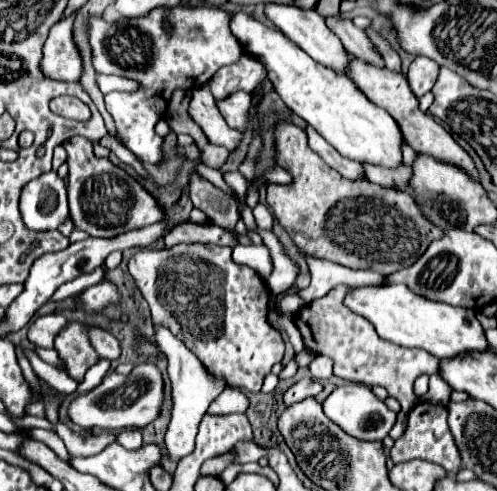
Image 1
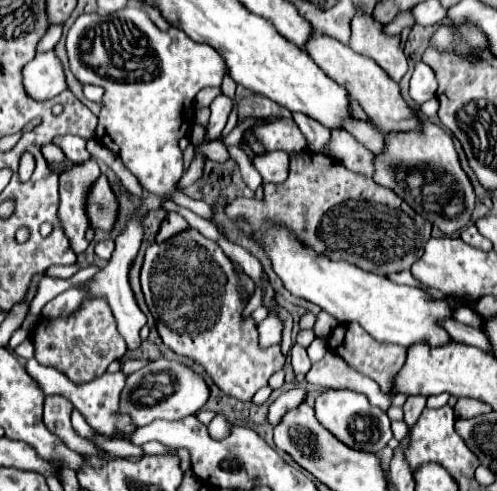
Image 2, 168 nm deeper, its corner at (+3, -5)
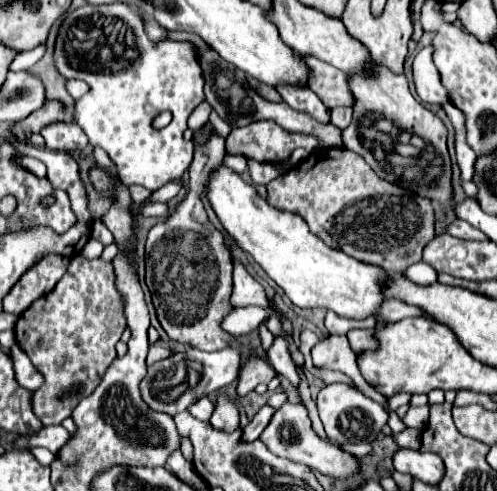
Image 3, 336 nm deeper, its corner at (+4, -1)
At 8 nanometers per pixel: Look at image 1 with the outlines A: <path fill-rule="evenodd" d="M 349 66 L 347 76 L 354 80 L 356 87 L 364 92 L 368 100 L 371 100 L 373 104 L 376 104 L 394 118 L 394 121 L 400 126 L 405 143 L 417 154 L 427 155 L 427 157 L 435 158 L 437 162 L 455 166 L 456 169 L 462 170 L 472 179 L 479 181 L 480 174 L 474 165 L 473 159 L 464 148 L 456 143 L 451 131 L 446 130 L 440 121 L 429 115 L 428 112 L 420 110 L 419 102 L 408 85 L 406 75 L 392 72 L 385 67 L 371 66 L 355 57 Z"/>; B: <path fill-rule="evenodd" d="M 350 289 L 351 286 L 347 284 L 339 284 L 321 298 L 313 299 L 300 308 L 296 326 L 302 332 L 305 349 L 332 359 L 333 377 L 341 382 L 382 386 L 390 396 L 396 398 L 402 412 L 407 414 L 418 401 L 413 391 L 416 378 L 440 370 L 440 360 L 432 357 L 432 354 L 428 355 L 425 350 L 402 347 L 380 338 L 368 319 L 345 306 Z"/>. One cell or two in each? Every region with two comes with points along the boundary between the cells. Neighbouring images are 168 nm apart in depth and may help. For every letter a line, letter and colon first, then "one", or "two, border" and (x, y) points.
A: one
B: one

